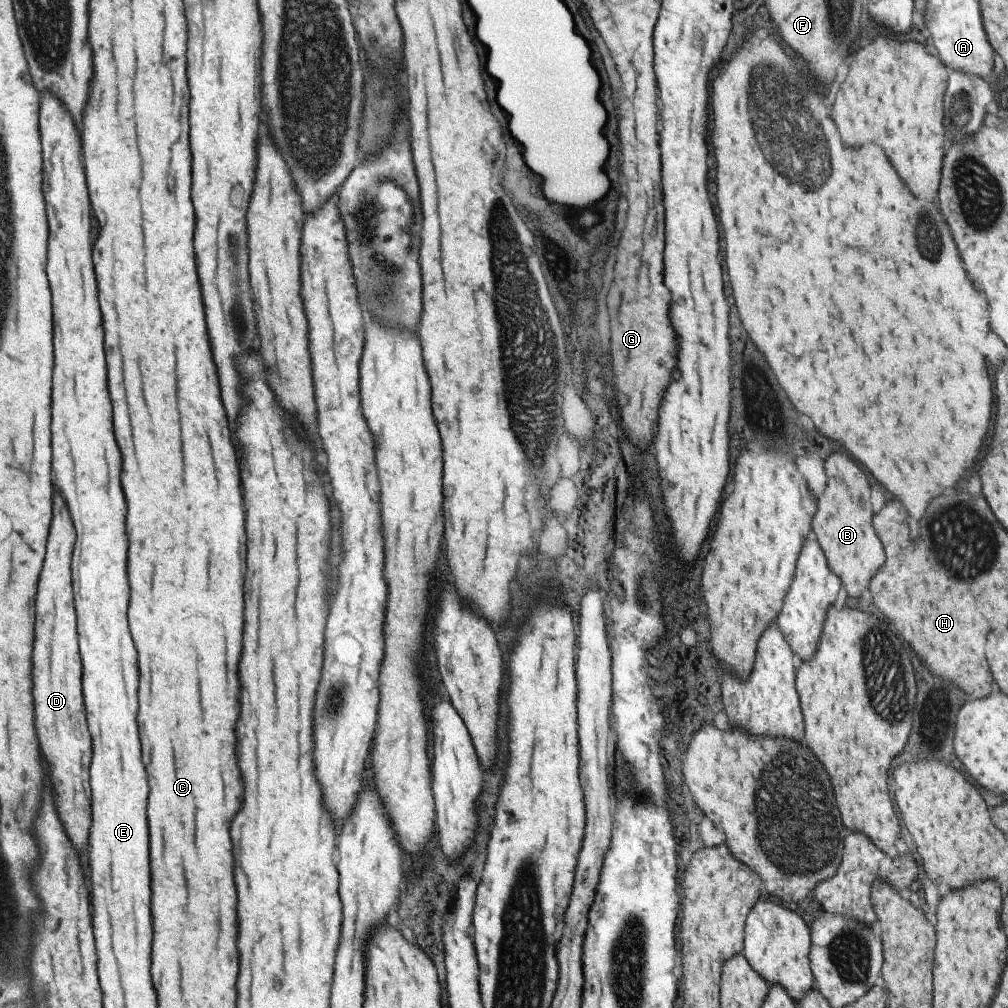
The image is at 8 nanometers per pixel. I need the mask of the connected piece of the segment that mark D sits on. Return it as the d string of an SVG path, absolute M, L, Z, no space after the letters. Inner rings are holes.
M59 494L53 498L53 520L45 544L45 560L37 580L35 594L35 638L31 652L31 696L35 714L35 732L39 748L49 762L51 784L55 788L55 808L59 820L71 840L73 848L83 850L87 846L89 828L89 734L85 732L83 702L81 702L81 662L75 640L75 612L71 604L71 578L69 558L73 548L73 528Z

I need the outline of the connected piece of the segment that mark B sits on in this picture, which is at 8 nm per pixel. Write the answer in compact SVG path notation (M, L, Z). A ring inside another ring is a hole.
M841 450L833 452L825 460L825 474L827 482L823 494L816 500L815 514L810 522L811 530L823 551L831 574L839 577L847 596L857 598L861 590L867 588L873 572L883 564L883 548L872 525L869 482L859 464L855 464L855 460L849 460L849 456Z

